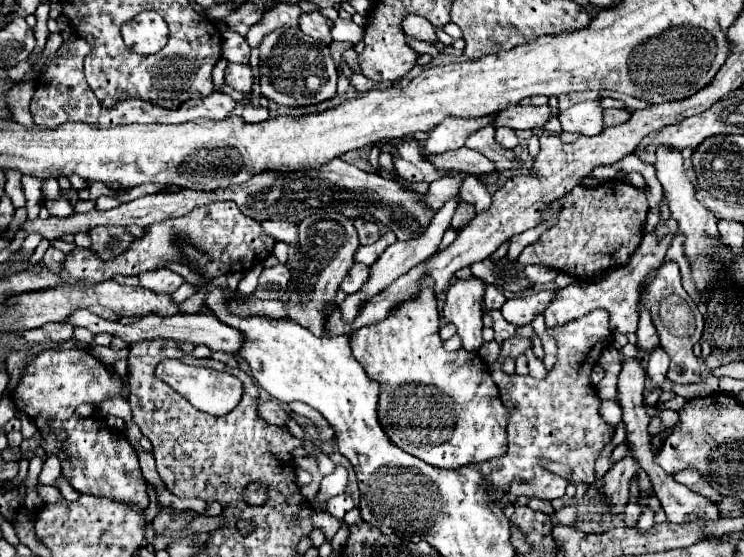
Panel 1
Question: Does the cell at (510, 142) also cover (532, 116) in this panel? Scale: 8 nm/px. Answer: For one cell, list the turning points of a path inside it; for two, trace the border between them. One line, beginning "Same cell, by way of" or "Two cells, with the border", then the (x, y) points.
Two cells, with the border (495, 128), (506, 126), (510, 127), (510, 129), (515, 130)

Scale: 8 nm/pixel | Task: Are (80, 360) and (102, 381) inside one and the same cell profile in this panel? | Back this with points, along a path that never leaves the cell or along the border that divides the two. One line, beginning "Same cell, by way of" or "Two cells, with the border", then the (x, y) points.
Same cell, by way of (96, 367)

